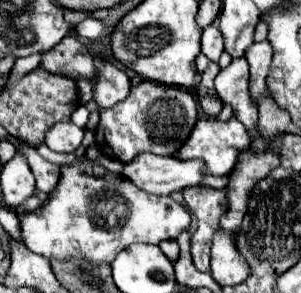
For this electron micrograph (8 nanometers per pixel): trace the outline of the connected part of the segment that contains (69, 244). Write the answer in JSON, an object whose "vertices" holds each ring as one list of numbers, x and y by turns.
{"vertices":[[78,158,74,164,62,166,60,172,62,172,60,182,54,188,54,192,48,194,48,200,34,212,26,212,18,216,22,242,26,244,26,248,30,248,40,256,58,258,58,260,84,258,96,264,112,264,116,254,134,242,160,244,162,240,176,240,180,232,190,228,190,214,174,198,142,192,122,174,114,174,104,166,100,166,98,162,92,162,88,158]]}

